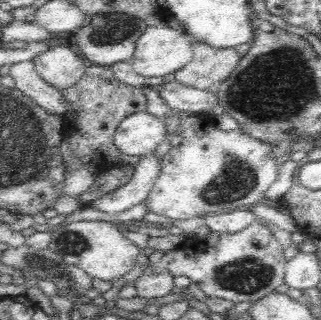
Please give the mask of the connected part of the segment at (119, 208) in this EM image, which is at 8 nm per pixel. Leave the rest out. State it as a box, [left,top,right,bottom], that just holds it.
[87,153,160,215]

